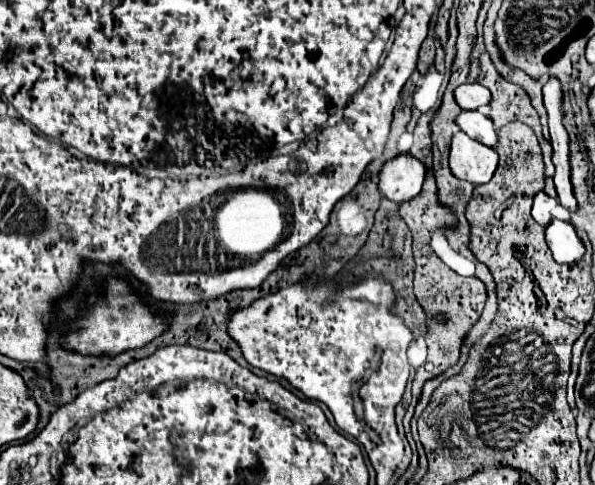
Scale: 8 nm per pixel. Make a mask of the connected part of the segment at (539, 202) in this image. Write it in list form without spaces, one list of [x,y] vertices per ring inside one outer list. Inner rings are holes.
[[[537,192],[535,198],[533,198],[533,210],[531,210],[535,222],[541,224],[541,226],[547,226],[551,222],[551,210],[555,206],[557,206],[555,198],[547,196],[545,192]]]

